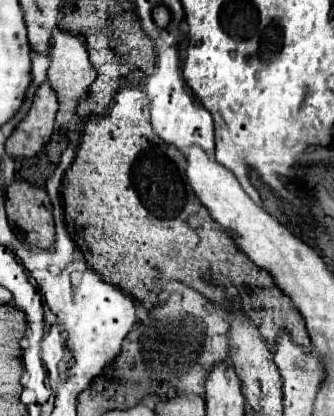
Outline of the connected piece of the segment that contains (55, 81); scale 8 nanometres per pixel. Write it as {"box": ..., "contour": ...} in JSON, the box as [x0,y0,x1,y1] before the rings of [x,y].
{"box":[48,30,96,130],"contour":[[[56,30],[52,36],[52,50],[50,50],[50,68],[48,68],[48,82],[56,90],[58,96],[58,112],[56,112],[56,122],[62,130],[68,130],[74,126],[74,116],[76,116],[76,104],[80,96],[88,90],[88,86],[94,82],[96,70],[88,62],[88,52],[86,46],[74,38],[70,32]]]}

